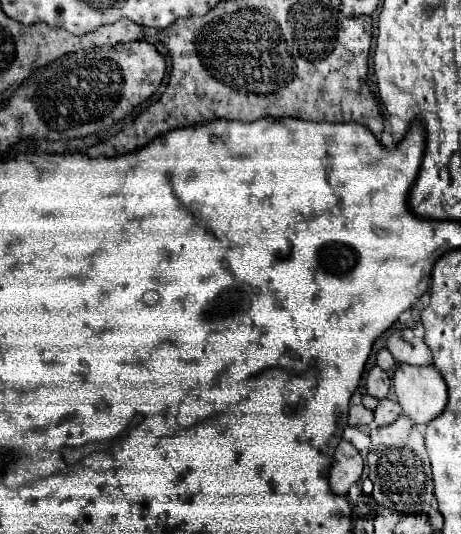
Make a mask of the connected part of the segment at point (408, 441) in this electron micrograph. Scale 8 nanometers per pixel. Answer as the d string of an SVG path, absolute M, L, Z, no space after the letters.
M402 414L398 420L386 428L372 426L370 430L372 446L368 452L368 478L374 484L374 500L378 506L392 508L396 512L424 512L432 498L432 472L430 472L430 460L428 452L424 448L424 434L416 424L410 424L410 420Z

